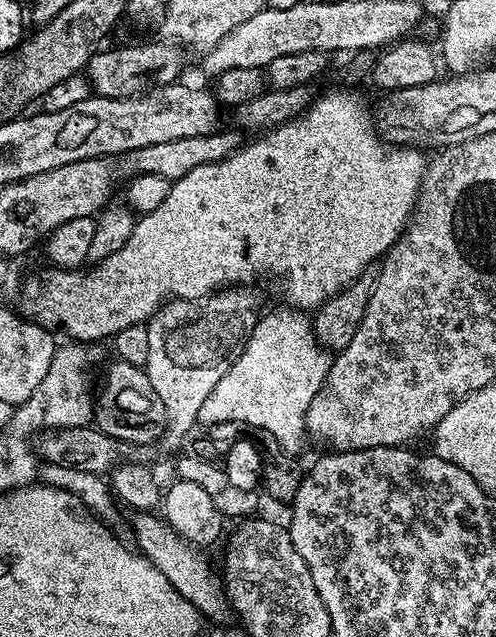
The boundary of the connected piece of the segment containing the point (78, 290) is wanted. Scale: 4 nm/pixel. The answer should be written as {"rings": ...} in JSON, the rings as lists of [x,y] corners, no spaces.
{"rings":[[[330,90],[327,94],[319,93],[315,97],[314,101],[306,107],[305,111],[298,115],[298,117],[291,119],[290,122],[284,122],[281,126],[275,126],[269,132],[263,133],[263,137],[259,142],[249,142],[246,145],[243,145],[241,148],[234,151],[233,154],[230,154],[227,158],[222,158],[218,162],[209,162],[208,164],[200,164],[200,168],[192,168],[192,172],[188,172],[188,176],[180,176],[176,181],[170,183],[170,191],[168,196],[164,196],[164,201],[157,208],[152,208],[152,212],[141,215],[135,221],[134,227],[132,228],[132,236],[128,236],[128,244],[124,244],[124,248],[120,248],[120,252],[112,252],[112,256],[108,256],[108,260],[103,262],[93,263],[89,268],[79,268],[77,270],[60,270],[57,268],[49,268],[43,272],[39,278],[34,278],[31,282],[26,282],[22,286],[22,307],[20,307],[21,313],[25,317],[29,318],[31,322],[38,323],[39,326],[45,326],[47,330],[54,332],[57,331],[57,326],[67,334],[67,339],[73,340],[78,344],[95,344],[101,338],[106,338],[106,340],[113,339],[114,335],[118,334],[124,328],[132,328],[133,326],[140,326],[149,322],[150,317],[161,308],[161,306],[171,300],[201,300],[223,288],[238,288],[243,284],[254,284],[257,278],[275,278],[276,281],[282,285],[282,294],[287,298],[289,305],[291,307],[297,308],[303,312],[313,312],[318,309],[318,307],[323,306],[323,304],[330,298],[335,298],[345,286],[350,285],[355,278],[359,277],[363,273],[362,270],[365,266],[370,266],[379,261],[385,255],[386,251],[390,249],[391,246],[397,242],[398,237],[402,234],[403,230],[406,229],[411,214],[414,213],[414,203],[418,200],[418,189],[422,186],[422,175],[426,173],[426,167],[428,165],[427,155],[422,155],[421,149],[415,148],[413,145],[406,144],[390,144],[387,145],[385,141],[380,140],[380,135],[374,125],[374,119],[372,117],[372,106],[371,103],[366,103],[366,98],[358,90]]]}

